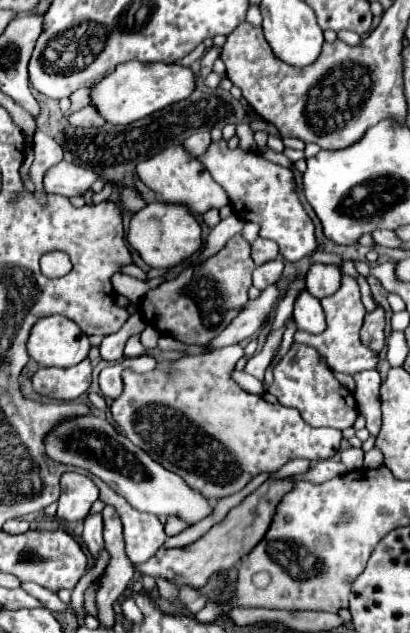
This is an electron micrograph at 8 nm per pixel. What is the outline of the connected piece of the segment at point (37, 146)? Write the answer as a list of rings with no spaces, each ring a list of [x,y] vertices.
[[[42,131],[35,132],[33,144],[34,161],[29,175],[32,177],[36,189],[44,189],[42,179],[50,167],[54,167],[62,161],[62,147]]]

